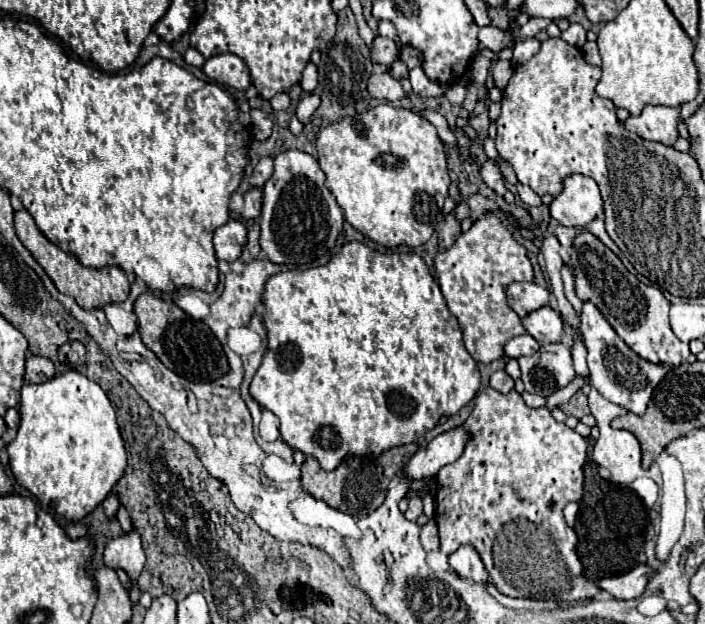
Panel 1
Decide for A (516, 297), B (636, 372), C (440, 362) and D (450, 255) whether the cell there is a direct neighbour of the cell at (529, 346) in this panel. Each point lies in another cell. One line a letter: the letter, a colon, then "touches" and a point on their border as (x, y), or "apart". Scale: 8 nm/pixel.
A: apart
B: apart
C: apart
D: touches (511, 338)

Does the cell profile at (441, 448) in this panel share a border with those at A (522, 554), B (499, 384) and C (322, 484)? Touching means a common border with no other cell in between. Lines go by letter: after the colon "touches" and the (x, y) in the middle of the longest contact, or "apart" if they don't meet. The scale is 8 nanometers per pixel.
A: touches (461, 453)
B: apart
C: touches (408, 460)

